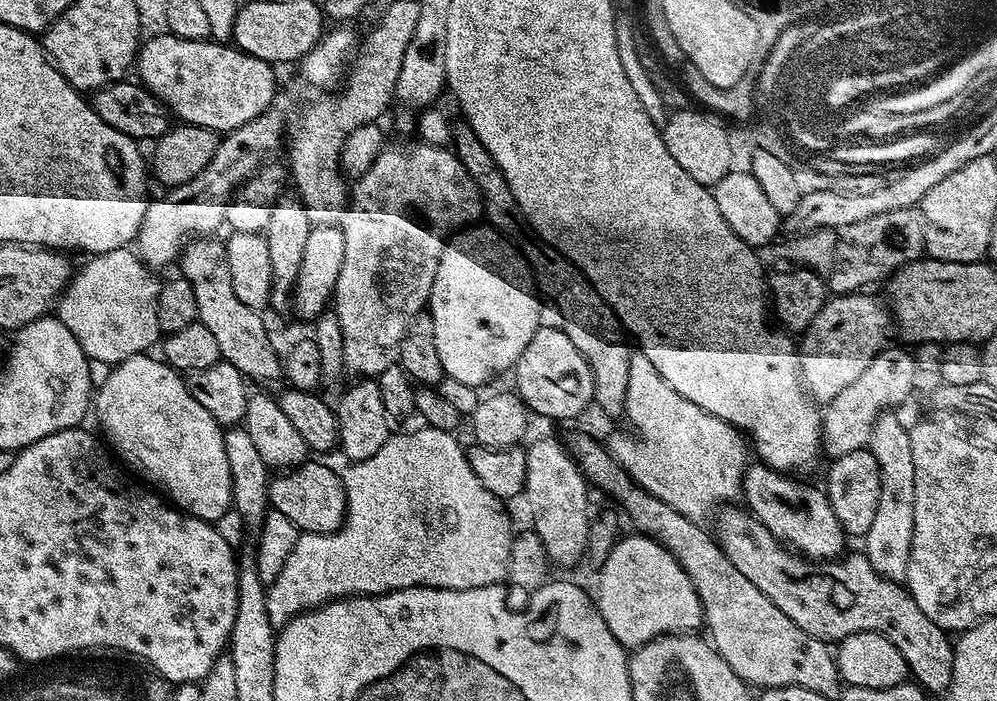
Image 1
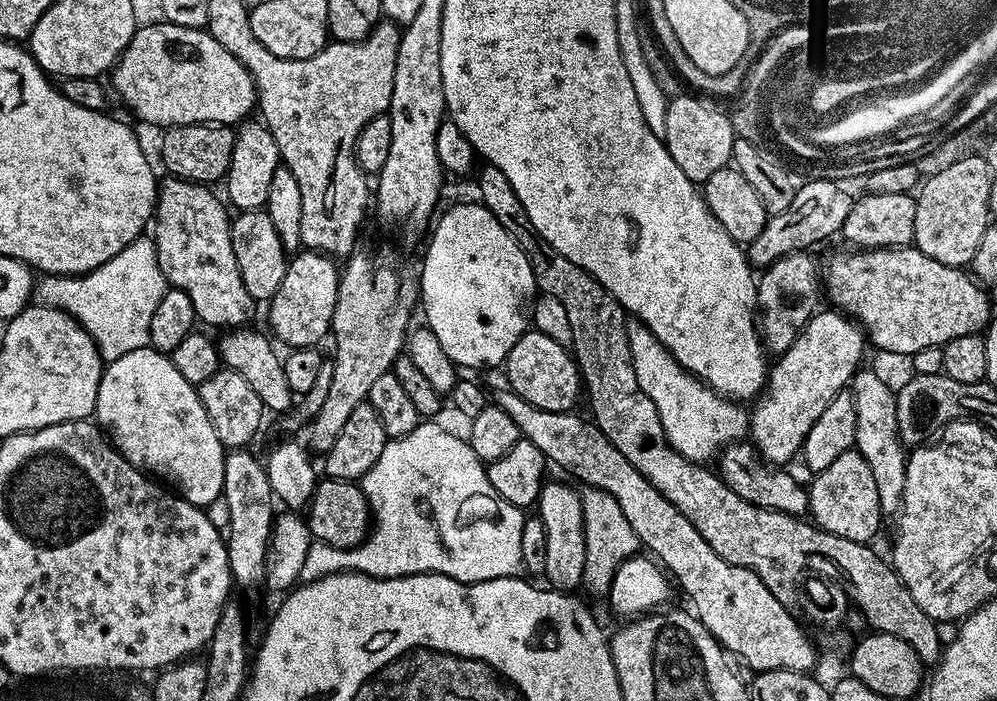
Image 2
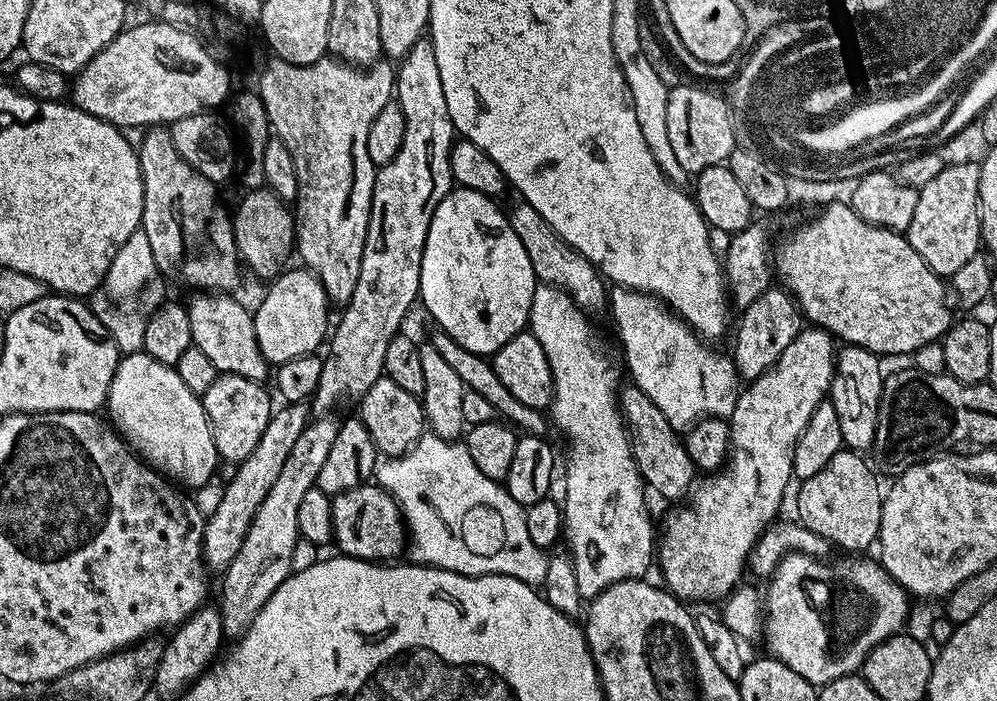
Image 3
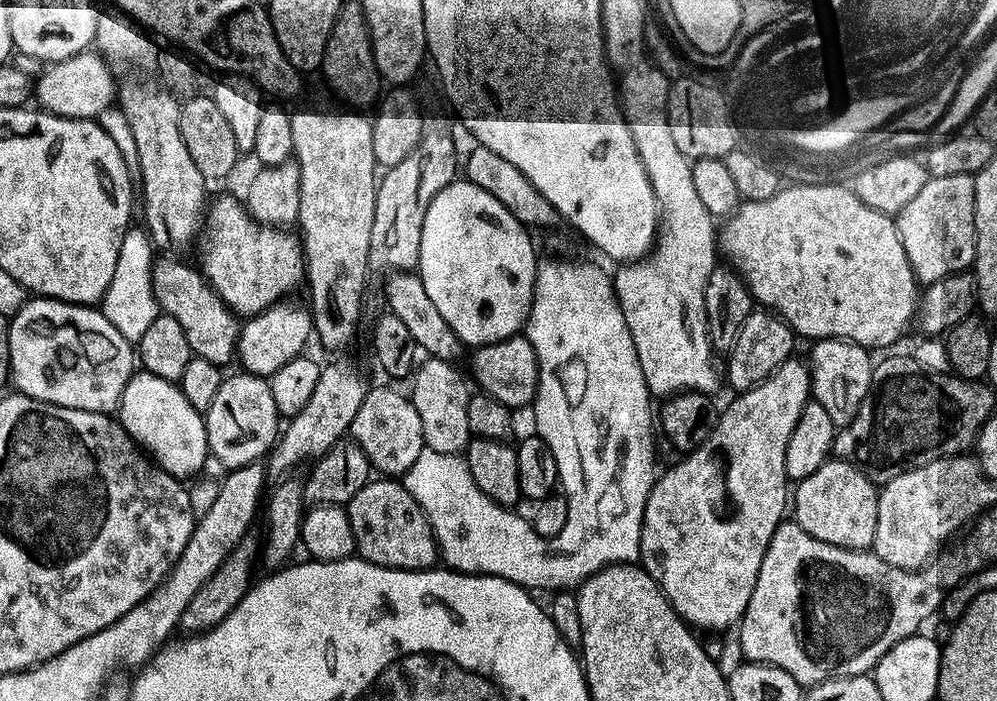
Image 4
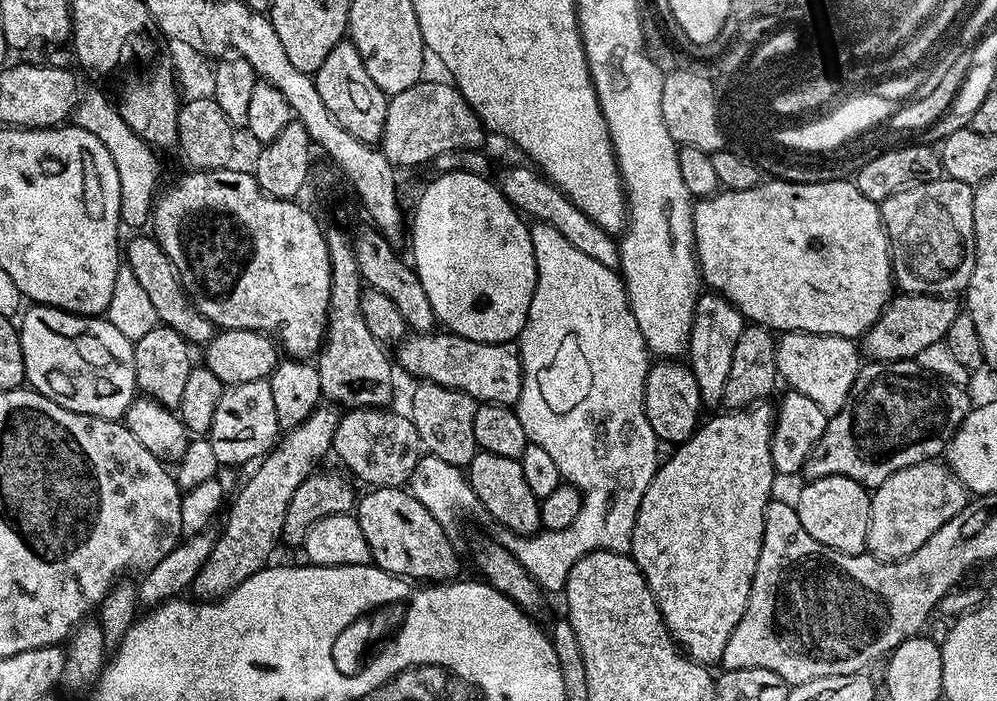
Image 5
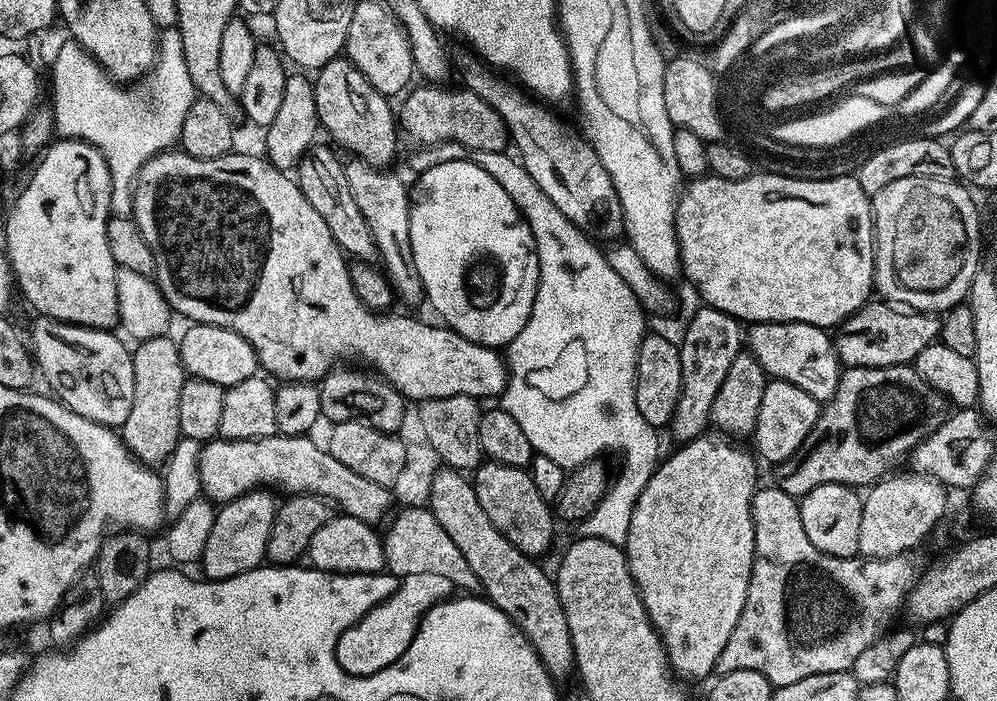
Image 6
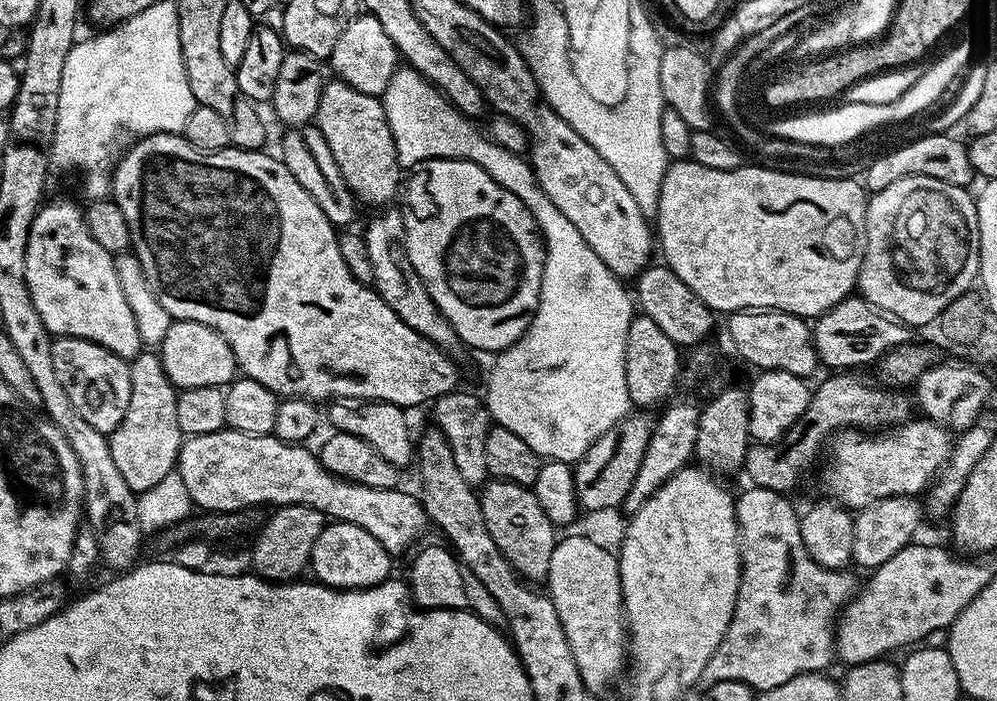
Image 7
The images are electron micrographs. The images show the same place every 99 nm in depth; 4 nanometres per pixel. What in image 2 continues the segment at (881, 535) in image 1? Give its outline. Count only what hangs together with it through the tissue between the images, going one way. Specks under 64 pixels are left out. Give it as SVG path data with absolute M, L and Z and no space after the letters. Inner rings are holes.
M857 371L852 377L850 391L856 401L855 451L866 458L866 466L874 473L878 486L878 506L885 517L899 513L902 490L906 490L906 466L908 458L905 445L900 443L898 418L896 417L896 392L876 372Z

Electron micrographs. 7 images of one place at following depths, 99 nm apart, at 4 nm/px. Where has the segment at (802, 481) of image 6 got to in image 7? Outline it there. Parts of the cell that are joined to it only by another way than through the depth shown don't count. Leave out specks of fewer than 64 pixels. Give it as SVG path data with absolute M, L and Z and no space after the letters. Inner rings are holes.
M840 370L835 374L828 374L828 377L821 382L817 388L809 395L806 410L796 419L796 424L784 435L777 444L753 443L749 447L744 466L743 475L748 475L753 485L757 488L774 490L785 494L791 493L791 488L807 474L812 468L812 463L816 460L816 455L821 455L822 449L831 441L837 432L854 428L857 430L883 430L885 428L895 428L898 424L907 424L913 419L914 400L911 395L907 396L907 391L899 388L889 388L879 382L871 384L868 380L863 380L860 374L853 374L848 370Z

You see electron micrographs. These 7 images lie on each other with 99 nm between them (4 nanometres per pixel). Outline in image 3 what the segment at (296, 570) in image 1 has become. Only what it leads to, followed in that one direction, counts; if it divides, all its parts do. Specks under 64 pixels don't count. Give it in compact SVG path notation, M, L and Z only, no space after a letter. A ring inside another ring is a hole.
M425 434L405 456L385 459L374 473L375 483L395 498L404 513L411 559L463 576L509 576L533 586L543 585L549 553L534 546L528 536L512 536L486 497L468 496L468 484L460 477L460 456L462 460L456 440Z

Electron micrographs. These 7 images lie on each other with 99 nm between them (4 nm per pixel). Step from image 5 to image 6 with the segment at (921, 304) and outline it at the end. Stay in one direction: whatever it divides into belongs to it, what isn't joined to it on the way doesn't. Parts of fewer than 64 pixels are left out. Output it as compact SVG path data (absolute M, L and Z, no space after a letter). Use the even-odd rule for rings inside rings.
M888 302L863 304L852 316L847 316L834 336L836 353L841 365L849 368L881 368L912 364L926 346L940 338L941 317L931 312L913 312Z

